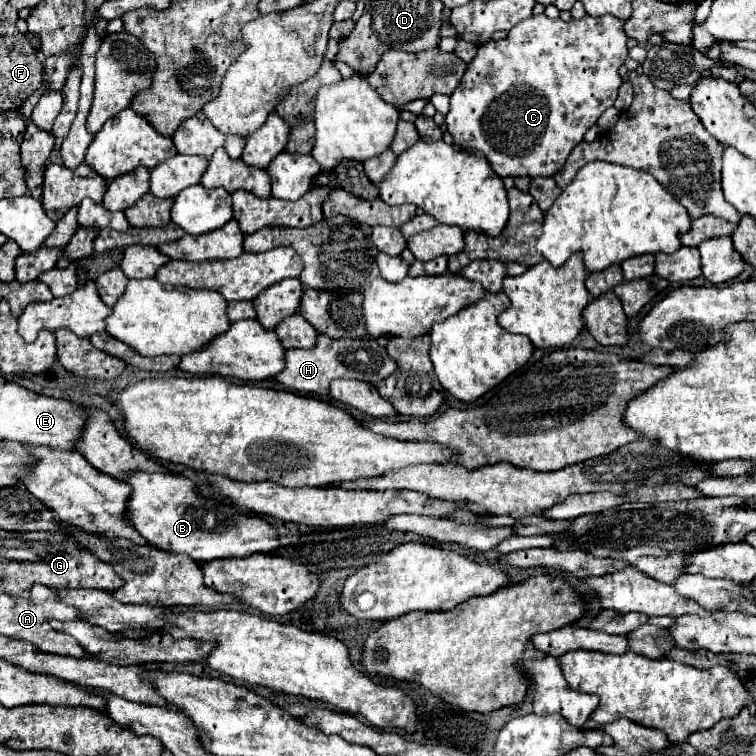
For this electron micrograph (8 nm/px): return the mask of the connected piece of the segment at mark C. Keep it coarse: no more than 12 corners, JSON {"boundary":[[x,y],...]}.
{"boundary":[[532,14],[478,48],[446,128],[552,176],[622,84],[616,16]]}

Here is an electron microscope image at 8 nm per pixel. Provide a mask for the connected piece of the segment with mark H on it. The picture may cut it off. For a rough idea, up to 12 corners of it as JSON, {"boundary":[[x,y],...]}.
{"boundary":[[318,334],[286,350],[282,386],[328,396],[334,378],[376,382],[396,368],[376,340]]}

